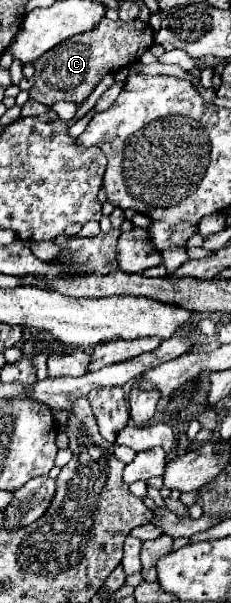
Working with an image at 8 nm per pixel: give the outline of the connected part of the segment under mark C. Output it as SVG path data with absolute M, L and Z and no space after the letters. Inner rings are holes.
M102 17L98 27L62 41L34 63L36 75L34 87L30 89L30 99L40 101L48 107L52 107L56 101L72 101L80 105L88 99L88 95L106 73L118 73L120 69L134 65L150 49L152 43L154 29L148 23L140 19L112 21L108 17Z

